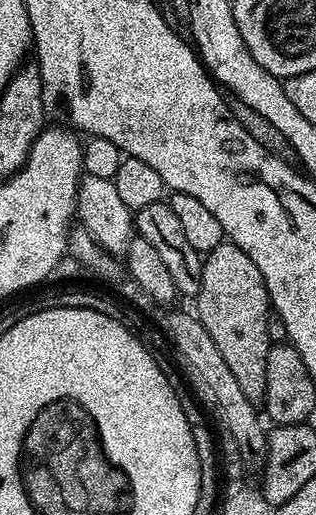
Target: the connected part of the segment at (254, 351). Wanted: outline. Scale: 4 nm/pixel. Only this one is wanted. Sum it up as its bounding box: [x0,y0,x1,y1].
[197,243,273,403]

